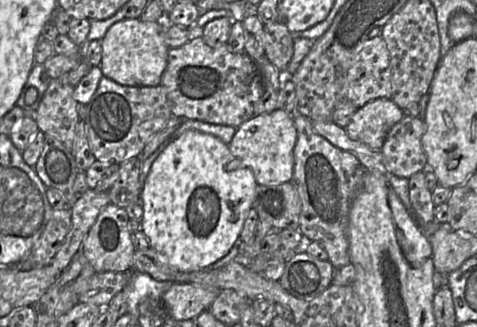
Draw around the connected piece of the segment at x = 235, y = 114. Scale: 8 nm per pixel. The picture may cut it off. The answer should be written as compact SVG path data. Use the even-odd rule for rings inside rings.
M203 37L169 48L160 86L164 89L172 116L235 128L255 115L254 107L264 92L258 66L248 54L232 52L227 43L209 46Z

